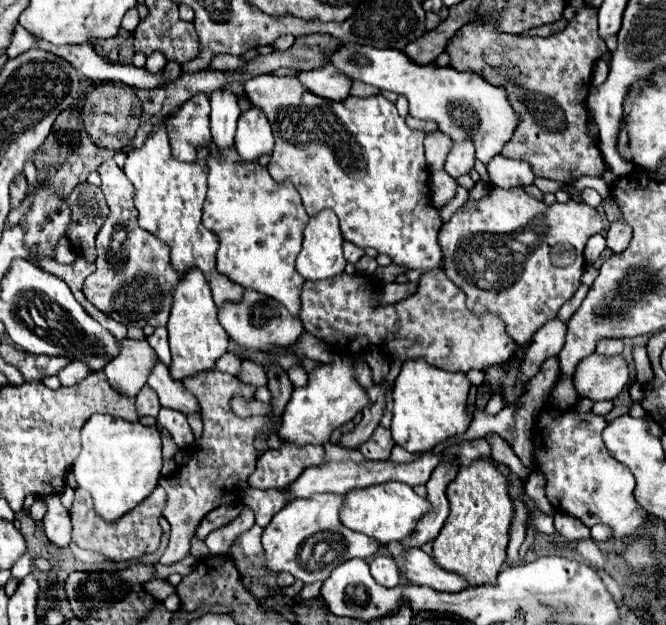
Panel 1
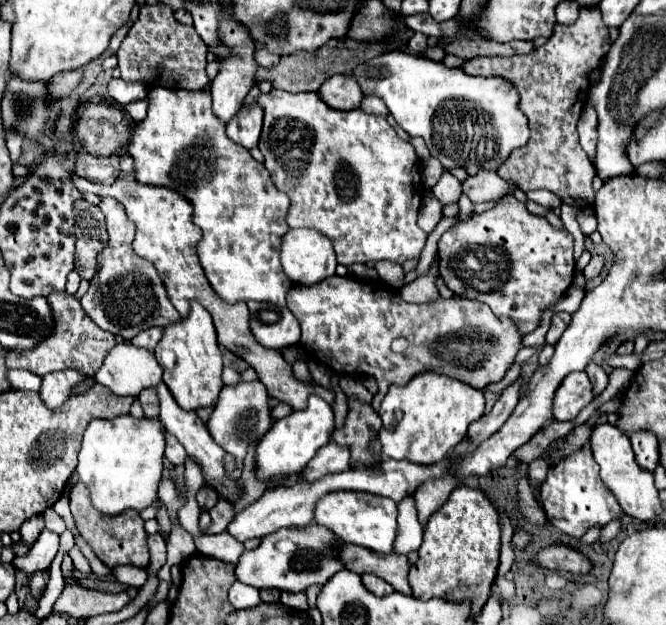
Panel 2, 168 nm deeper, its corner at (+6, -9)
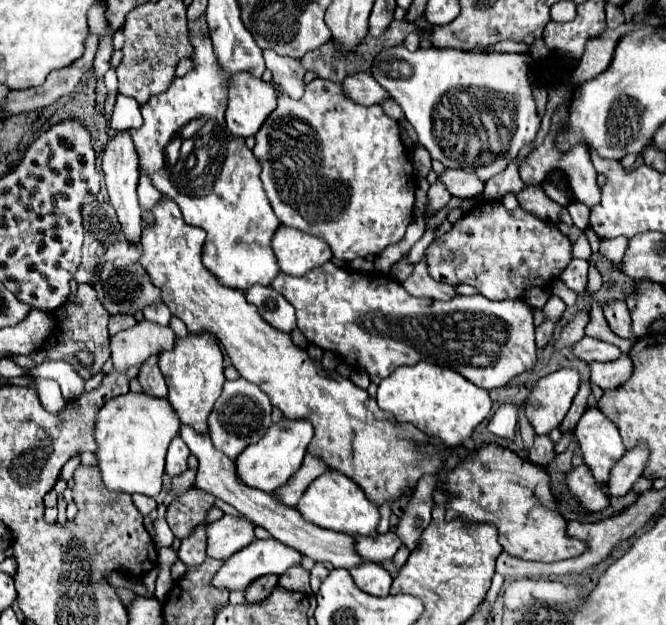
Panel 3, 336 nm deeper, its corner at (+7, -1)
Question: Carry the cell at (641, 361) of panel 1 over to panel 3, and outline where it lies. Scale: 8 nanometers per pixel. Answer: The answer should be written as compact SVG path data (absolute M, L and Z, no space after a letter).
M625 301L607 303L603 313L605 313L607 323L615 335L619 335L623 339L635 339L635 335L631 331L631 317L629 317L629 309L627 309Z

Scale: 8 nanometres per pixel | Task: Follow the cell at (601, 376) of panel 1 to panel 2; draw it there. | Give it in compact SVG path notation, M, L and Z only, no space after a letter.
M584 371L566 375L554 395L554 419L572 421L592 399L592 383Z

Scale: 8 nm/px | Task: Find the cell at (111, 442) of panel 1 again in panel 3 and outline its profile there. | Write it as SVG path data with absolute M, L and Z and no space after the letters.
M145 393L121 395L97 413L95 443L97 443L97 467L101 471L103 485L113 493L141 493L157 497L161 491L161 477L165 465L165 453L169 441L179 433L179 417L167 399L153 399Z

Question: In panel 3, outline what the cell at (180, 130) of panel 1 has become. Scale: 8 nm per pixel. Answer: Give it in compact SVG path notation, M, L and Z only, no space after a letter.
M201 17L197 23L189 23L189 31L191 43L195 47L191 57L195 69L183 77L177 77L167 91L153 95L147 103L143 103L143 125L139 129L129 129L129 135L135 143L141 171L165 197L171 197L179 205L185 223L205 229L207 241L203 247L203 265L217 277L217 281L225 287L241 291L255 283L271 285L279 273L271 239L281 221L273 213L269 197L265 195L263 183L259 179L261 163L245 145L243 137L235 137L225 131L227 91L221 87L221 71L217 71L217 63L213 63L213 45L209 39L209 29L205 27L205 17Z

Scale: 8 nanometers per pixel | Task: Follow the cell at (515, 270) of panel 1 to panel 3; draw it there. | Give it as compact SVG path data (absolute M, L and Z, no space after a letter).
M487 201L465 213L449 233L433 241L425 255L429 275L447 285L467 283L491 301L515 301L531 287L547 287L573 259L573 243L557 225L517 207L509 211L499 201Z

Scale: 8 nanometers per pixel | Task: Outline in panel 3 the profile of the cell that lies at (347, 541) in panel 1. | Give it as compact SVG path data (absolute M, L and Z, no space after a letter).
M275 537L271 539L255 539L253 543L249 543L247 547L243 547L241 551L237 551L235 555L231 555L223 565L221 569L215 573L213 577L213 585L219 587L219 589L229 589L229 591L235 591L235 589L243 589L247 587L249 583L253 583L255 579L263 577L263 575L283 575L289 567L295 567L295 565L301 565L301 559L303 555L293 549L293 547L287 547L283 545L281 541L277 541Z

